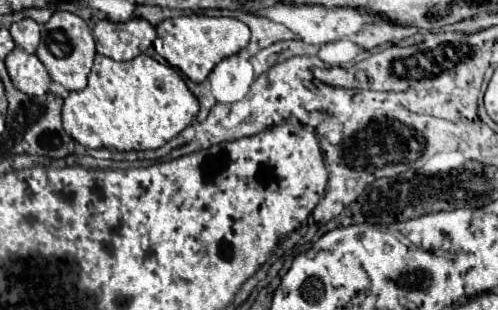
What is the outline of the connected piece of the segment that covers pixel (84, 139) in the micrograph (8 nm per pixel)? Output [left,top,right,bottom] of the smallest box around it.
[62,54,198,152]

